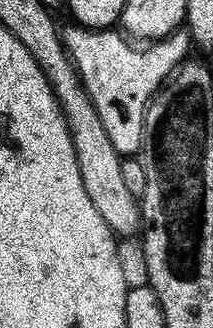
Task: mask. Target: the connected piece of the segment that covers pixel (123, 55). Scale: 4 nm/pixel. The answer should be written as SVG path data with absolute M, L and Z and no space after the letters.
M71 25L68 31L66 28L62 36L93 101L93 109L97 109L97 117L101 117L109 141L113 141L113 149L117 149L121 157L138 156L143 149L147 104L176 67L192 54L190 31L180 29L146 45L136 45L126 34L115 29L92 31L78 25Z

